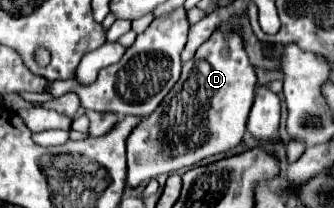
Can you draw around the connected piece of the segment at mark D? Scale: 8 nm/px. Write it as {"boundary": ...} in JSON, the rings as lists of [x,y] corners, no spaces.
{"boundary":[[[230,26],[218,28],[210,40],[206,40],[196,56],[182,66],[182,76],[174,84],[174,88],[166,94],[162,104],[142,122],[134,128],[134,132],[128,138],[128,178],[126,188],[138,188],[142,182],[156,178],[160,174],[172,174],[182,168],[190,168],[198,164],[200,160],[214,156],[218,152],[226,152],[234,148],[246,130],[246,120],[250,114],[250,106],[254,100],[254,86],[256,86],[256,74],[252,64],[248,62],[242,38],[232,32]]]}

